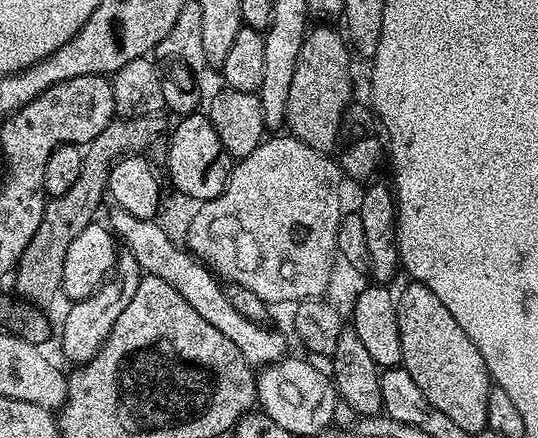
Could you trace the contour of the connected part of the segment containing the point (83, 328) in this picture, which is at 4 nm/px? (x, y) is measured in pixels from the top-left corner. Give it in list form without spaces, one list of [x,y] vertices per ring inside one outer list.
[[[122,252],[116,258],[116,269],[113,276],[100,286],[93,295],[87,296],[85,300],[76,301],[68,306],[69,311],[65,315],[61,327],[61,351],[64,357],[71,361],[70,364],[86,364],[96,354],[108,337],[112,325],[117,321],[126,304],[139,286],[141,270],[134,256],[129,252]]]

